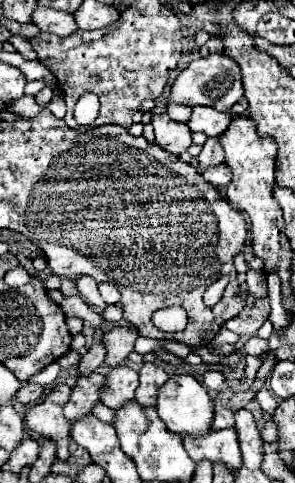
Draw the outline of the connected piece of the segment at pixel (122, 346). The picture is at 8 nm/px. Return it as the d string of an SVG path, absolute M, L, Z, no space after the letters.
M101 324L99 328L103 330L103 344L105 344L105 350L107 350L105 364L111 366L111 368L123 364L125 358L129 356L129 352L133 352L135 338L139 336L137 330L133 330L133 328L123 328L123 326L105 328L103 324Z

